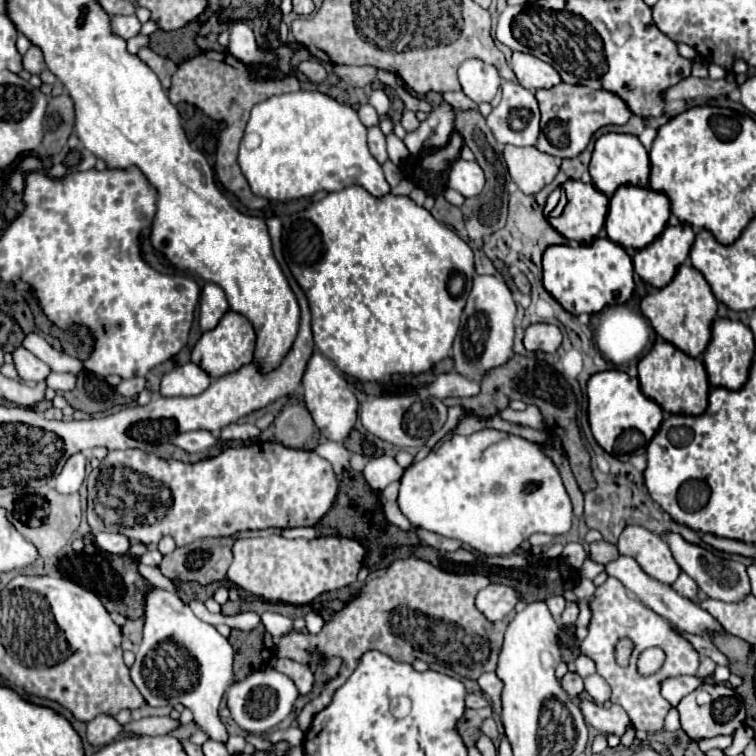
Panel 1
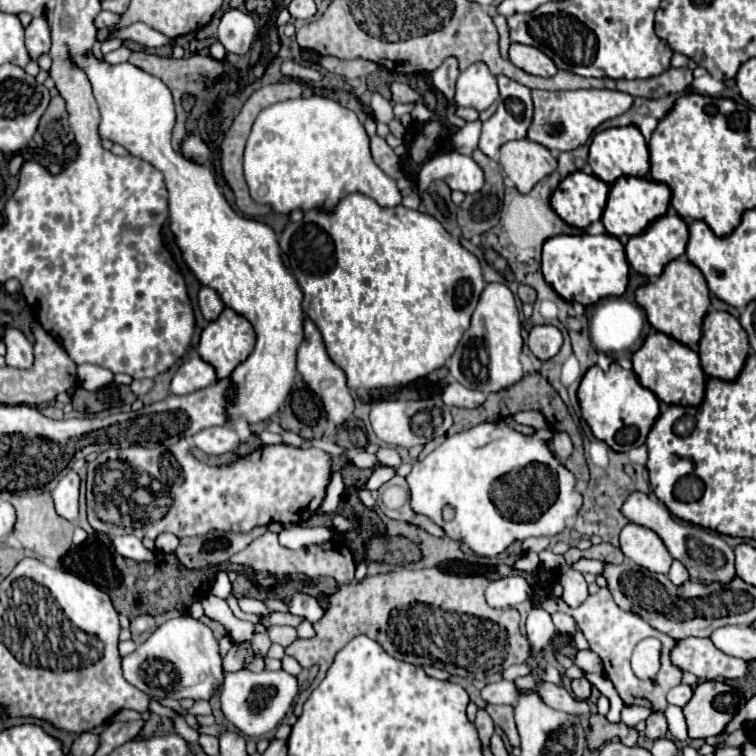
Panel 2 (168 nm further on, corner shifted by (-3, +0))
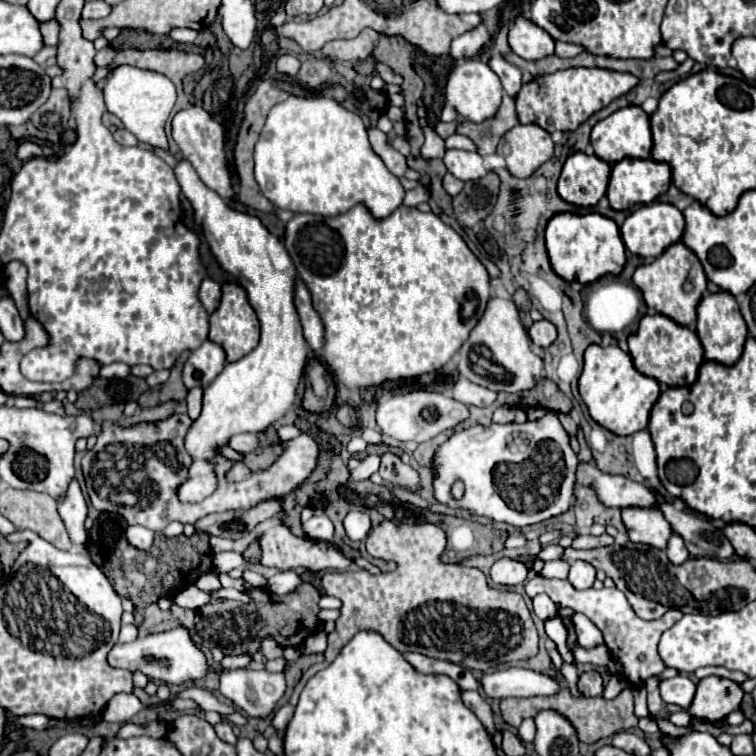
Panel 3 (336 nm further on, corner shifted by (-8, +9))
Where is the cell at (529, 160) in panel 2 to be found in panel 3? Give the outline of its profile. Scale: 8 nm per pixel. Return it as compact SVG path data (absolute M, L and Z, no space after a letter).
M516 124L508 130L496 150L516 178L530 178L538 166L554 156L554 142L546 130L534 124Z

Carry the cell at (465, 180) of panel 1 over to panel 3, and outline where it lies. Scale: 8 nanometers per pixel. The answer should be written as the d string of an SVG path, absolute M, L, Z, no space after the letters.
M446 150L444 164L450 174L454 174L458 180L480 180L488 170L484 168L482 156L478 152L466 152L466 150Z

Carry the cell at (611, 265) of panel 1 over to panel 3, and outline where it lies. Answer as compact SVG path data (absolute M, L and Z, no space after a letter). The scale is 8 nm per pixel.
M556 214L546 226L546 248L554 272L566 282L580 282L588 286L604 276L618 276L626 264L626 248L620 236L620 228L614 220L592 214Z

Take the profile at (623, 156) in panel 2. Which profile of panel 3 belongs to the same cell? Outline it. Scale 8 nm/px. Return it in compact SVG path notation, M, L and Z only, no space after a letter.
M628 106L610 114L608 118L600 120L592 128L592 146L594 146L594 154L608 164L616 164L624 158L648 160L652 150L652 132L650 132L648 114L640 106Z

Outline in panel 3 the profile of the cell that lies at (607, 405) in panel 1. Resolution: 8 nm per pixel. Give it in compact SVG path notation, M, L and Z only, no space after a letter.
M588 346L584 352L584 372L578 380L580 396L594 422L618 436L630 436L648 426L650 410L660 396L660 386L654 378L636 370L630 354L618 346Z

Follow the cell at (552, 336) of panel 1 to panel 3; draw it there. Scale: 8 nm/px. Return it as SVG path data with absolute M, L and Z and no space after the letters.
M540 320L540 322L534 322L534 324L530 326L528 336L530 336L530 340L532 340L534 346L538 346L538 348L548 348L548 346L556 340L558 332L556 332L556 326L554 326L552 322Z

